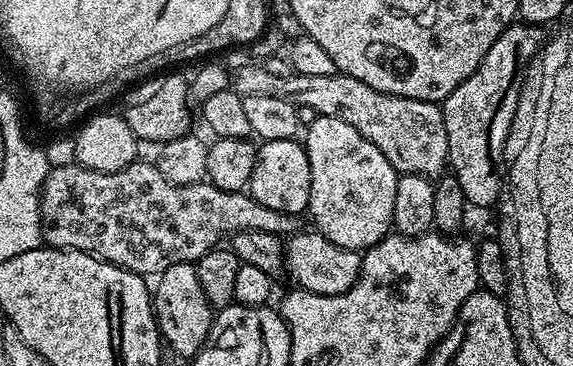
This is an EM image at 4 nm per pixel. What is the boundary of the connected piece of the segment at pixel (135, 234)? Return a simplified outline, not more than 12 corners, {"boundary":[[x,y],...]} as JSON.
{"boundary":[[154,163],[52,167],[43,239],[150,277],[234,232],[300,231]]}

